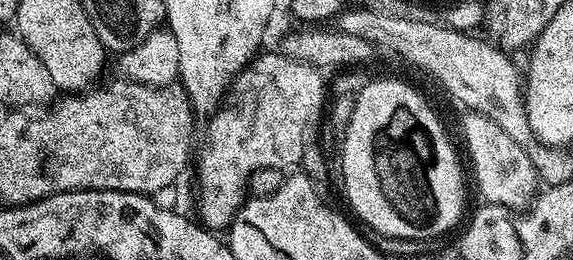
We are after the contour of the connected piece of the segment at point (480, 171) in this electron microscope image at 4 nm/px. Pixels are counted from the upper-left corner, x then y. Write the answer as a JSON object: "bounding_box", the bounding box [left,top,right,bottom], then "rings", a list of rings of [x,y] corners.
{"bounding_box":[462,112,540,209],"rings":[[[463,112],[462,137],[466,140],[466,149],[470,152],[470,165],[474,168],[474,181],[483,193],[485,200],[492,205],[508,206],[510,209],[522,209],[537,196],[540,178],[529,152],[502,127],[483,113]]]}

